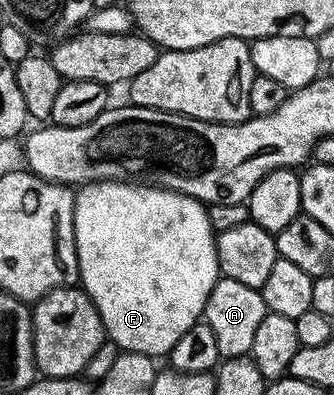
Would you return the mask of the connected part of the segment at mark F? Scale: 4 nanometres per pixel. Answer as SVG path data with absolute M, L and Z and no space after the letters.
M91 182L76 191L73 203L73 239L77 245L77 268L79 282L101 317L105 326L108 341L114 342L122 352L131 354L148 354L157 360L159 356L168 355L171 348L179 341L179 336L187 332L197 322L202 321L207 296L211 296L211 288L215 288L219 277L217 264L217 239L209 223L209 211L196 198L189 198L179 194L176 190L167 190L159 186L148 184L134 184L132 182Z

